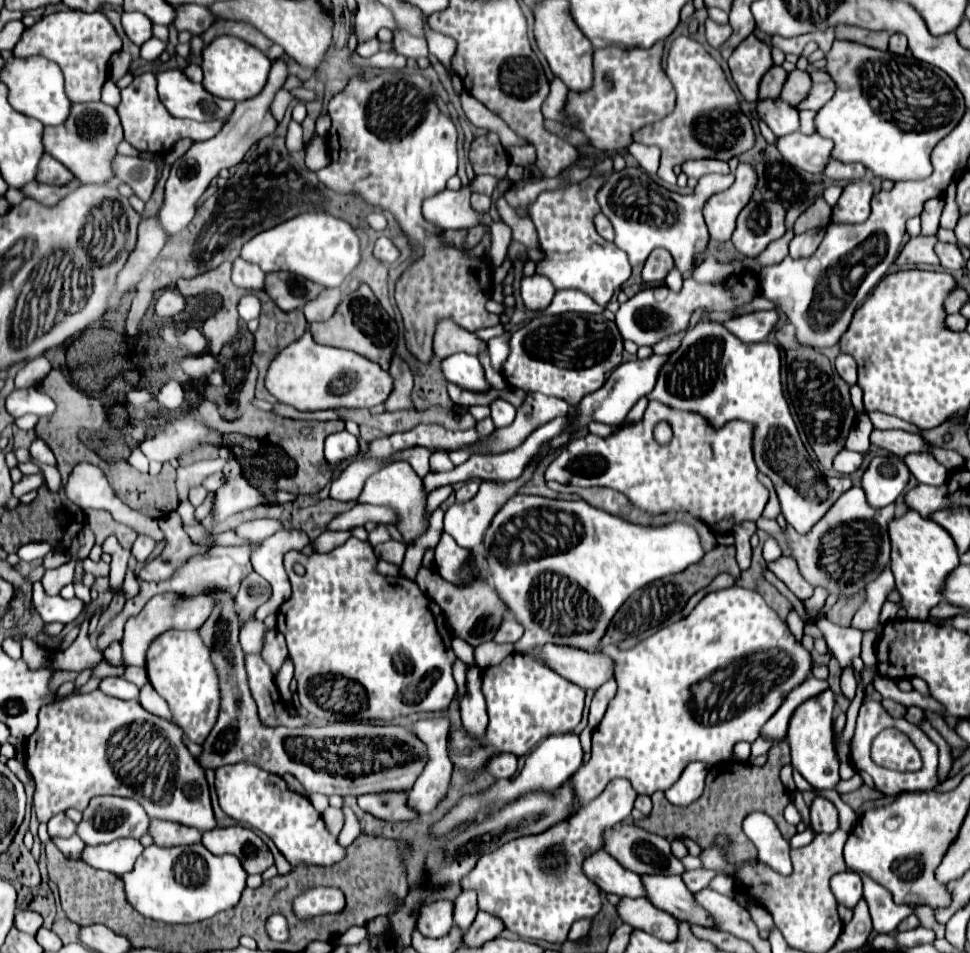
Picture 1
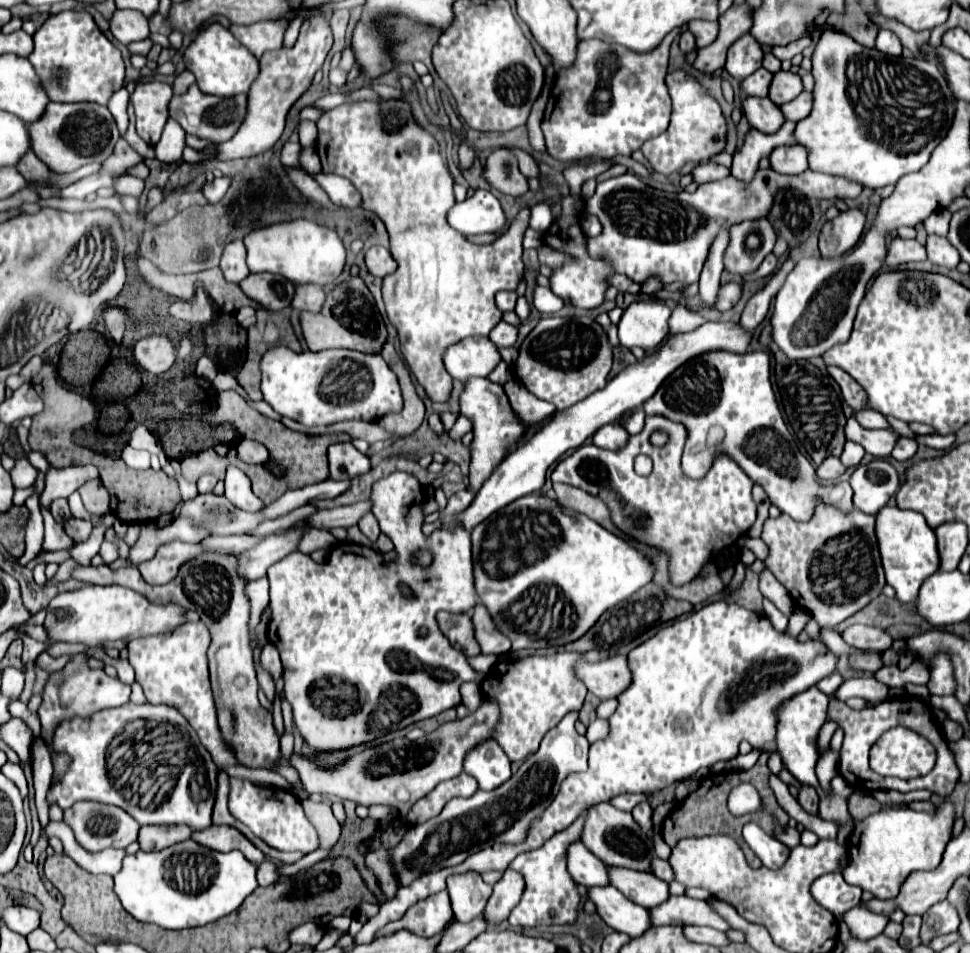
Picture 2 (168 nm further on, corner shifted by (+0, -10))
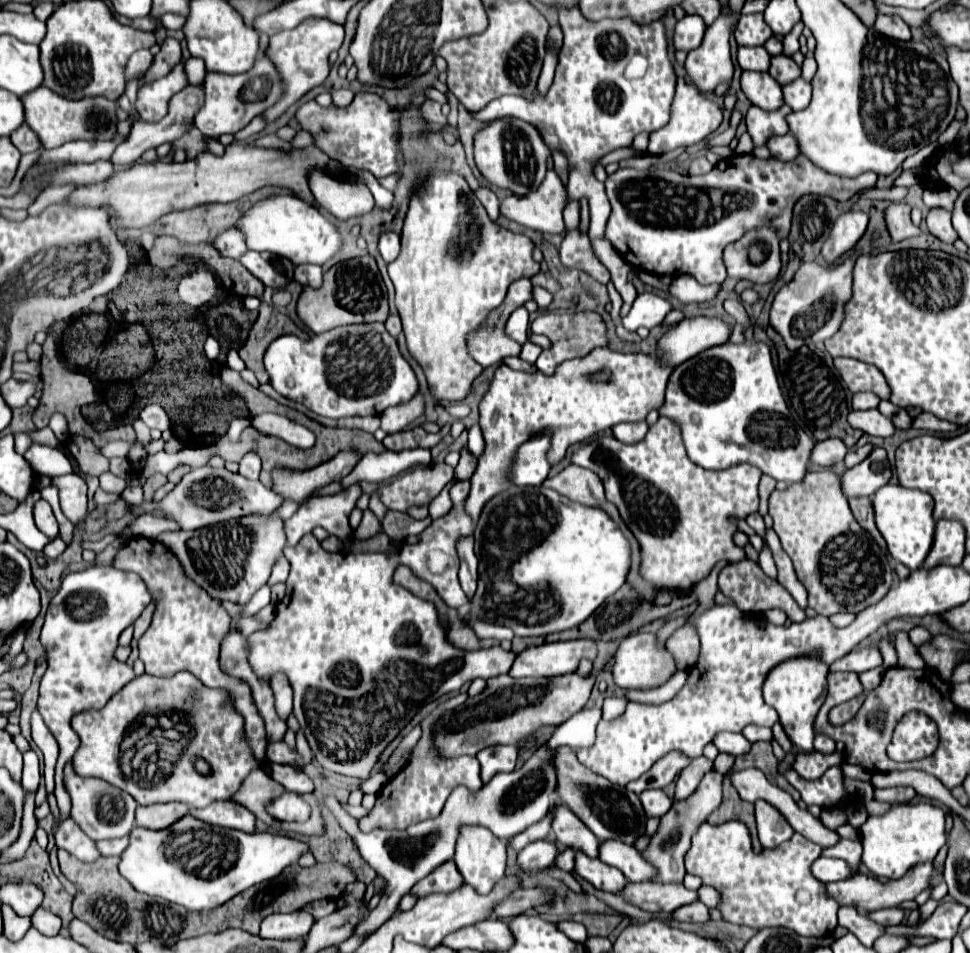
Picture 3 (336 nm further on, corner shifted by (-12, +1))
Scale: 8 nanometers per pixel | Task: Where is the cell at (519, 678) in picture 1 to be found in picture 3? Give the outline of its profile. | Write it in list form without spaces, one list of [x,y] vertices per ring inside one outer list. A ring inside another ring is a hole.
[[[588,639],[574,641],[556,641],[544,643],[538,647],[528,647],[516,655],[514,665],[510,669],[512,677],[554,677],[572,673],[578,669],[578,661],[582,657],[594,659],[596,645]]]

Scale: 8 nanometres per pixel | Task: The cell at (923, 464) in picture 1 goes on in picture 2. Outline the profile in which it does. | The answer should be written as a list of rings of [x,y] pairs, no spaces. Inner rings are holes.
[[[898,438],[898,444],[892,450],[892,458],[896,458],[898,462],[908,462],[908,460],[912,460],[916,456],[916,450],[918,450],[918,444],[914,440]]]

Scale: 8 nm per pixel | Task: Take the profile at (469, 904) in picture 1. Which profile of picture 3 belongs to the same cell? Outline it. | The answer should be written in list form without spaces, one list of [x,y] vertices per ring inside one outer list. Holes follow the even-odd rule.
[[[464,827],[456,841],[456,867],[478,893],[490,893],[504,877],[506,843],[484,827]]]

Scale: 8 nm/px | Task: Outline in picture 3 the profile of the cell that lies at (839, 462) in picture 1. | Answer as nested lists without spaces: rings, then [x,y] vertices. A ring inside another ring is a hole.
[[[828,439],[828,441],[818,441],[812,449],[810,463],[818,467],[830,467],[838,461],[844,461],[844,455],[848,449],[842,445],[840,439]]]

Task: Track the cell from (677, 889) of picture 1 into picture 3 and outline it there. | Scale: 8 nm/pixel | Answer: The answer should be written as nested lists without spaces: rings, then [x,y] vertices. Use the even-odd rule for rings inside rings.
[[[600,841],[600,861],[618,867],[628,881],[652,881],[656,869],[642,859],[642,855],[622,841]]]

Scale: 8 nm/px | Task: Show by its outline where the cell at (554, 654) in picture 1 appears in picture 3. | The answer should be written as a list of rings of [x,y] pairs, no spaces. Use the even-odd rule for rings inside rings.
[[[634,633],[622,639],[612,669],[616,685],[624,689],[654,689],[666,683],[674,673],[676,673],[676,661],[670,655],[670,651],[656,641],[654,633]]]

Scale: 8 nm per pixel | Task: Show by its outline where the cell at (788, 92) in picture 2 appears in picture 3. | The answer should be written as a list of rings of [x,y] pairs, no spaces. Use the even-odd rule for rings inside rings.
[[[774,55],[772,59],[770,59],[770,69],[768,69],[768,73],[780,83],[780,85],[786,85],[786,83],[790,83],[790,81],[794,81],[794,79],[798,79],[800,77],[800,67],[792,61],[792,57],[788,57],[788,55]]]

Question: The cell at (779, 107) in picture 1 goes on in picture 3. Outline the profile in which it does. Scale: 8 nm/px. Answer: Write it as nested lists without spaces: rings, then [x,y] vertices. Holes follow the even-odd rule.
[[[742,71],[740,85],[742,85],[744,95],[754,105],[758,105],[760,109],[774,111],[774,109],[778,109],[784,103],[784,99],[782,99],[782,87],[776,85],[776,81],[772,81],[770,73]]]

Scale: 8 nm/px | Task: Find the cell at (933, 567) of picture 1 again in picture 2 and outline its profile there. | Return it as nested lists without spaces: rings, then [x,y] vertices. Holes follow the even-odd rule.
[[[884,506],[876,516],[876,536],[880,544],[882,567],[886,572],[886,582],[896,590],[896,598],[902,606],[914,606],[918,600],[920,584],[938,572],[940,554],[936,544],[936,534],[928,528],[924,516],[912,510],[900,510],[896,506]],[[912,558],[912,562],[908,560]],[[904,592],[904,594],[902,594]]]

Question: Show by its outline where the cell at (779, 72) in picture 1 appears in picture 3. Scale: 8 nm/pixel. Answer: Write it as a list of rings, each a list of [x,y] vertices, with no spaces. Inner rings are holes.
[[[738,47],[738,63],[742,69],[768,71],[770,55],[764,47]]]

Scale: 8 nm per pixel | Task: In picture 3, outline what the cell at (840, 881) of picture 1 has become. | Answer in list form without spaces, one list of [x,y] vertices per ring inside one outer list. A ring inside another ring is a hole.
[[[818,857],[812,863],[812,873],[818,881],[826,883],[826,881],[840,881],[852,875],[852,871],[848,869],[848,863],[842,859],[830,859],[830,857]]]

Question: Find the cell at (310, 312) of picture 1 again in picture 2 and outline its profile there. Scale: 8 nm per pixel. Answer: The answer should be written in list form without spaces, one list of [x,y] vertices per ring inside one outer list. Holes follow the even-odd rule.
[[[306,284],[306,286],[296,286],[296,296],[292,300],[292,308],[298,312],[320,312],[320,308],[324,306],[326,300],[326,292],[318,286]]]

